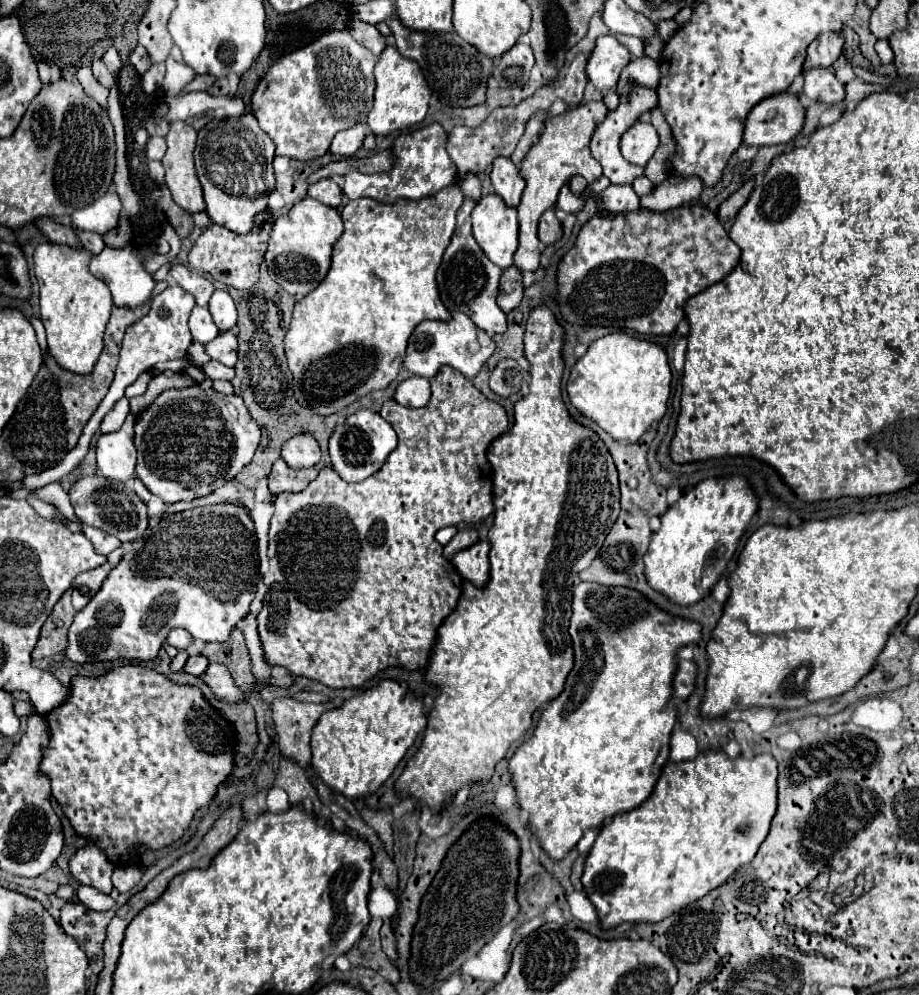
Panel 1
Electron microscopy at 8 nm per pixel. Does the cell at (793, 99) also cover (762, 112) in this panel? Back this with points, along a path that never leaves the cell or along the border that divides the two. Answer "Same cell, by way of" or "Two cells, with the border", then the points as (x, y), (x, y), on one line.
Same cell, by way of (778, 100)

